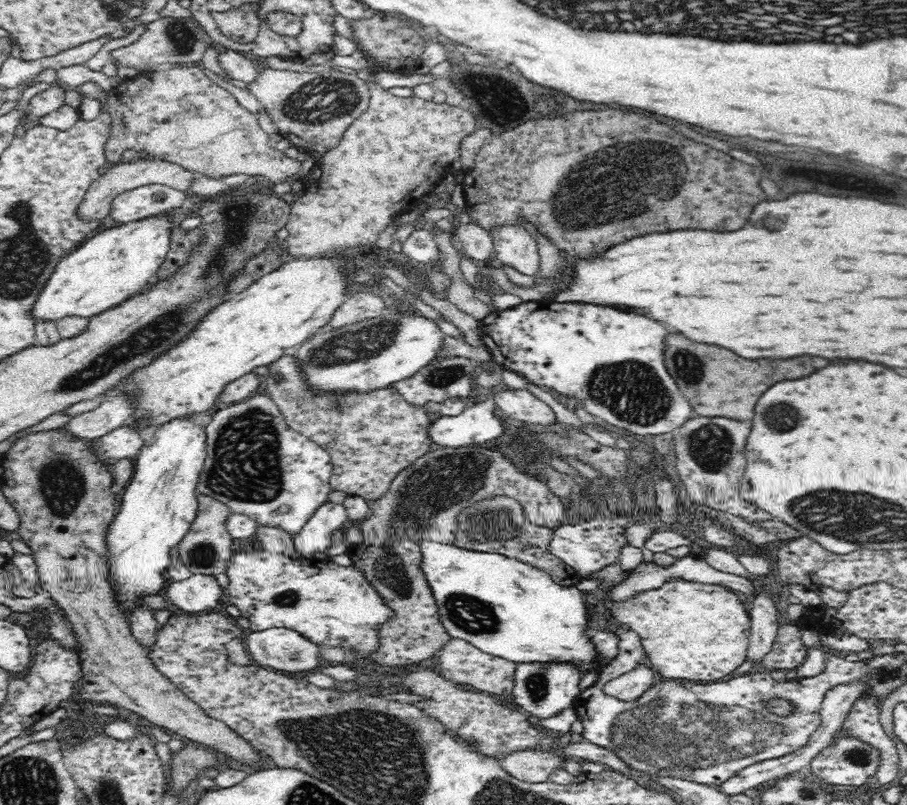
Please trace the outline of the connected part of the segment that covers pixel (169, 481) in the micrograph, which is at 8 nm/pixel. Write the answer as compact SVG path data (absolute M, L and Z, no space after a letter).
M200 418L188 420L172 420L168 425L162 425L154 432L152 438L143 442L134 460L133 473L130 482L122 494L120 510L112 517L105 532L107 550L107 579L113 590L113 600L117 608L125 616L132 616L132 610L146 608L144 598L163 594L168 582L166 570L171 565L170 552L172 546L178 547L192 526L198 512L197 488L199 474L206 456L205 423Z

